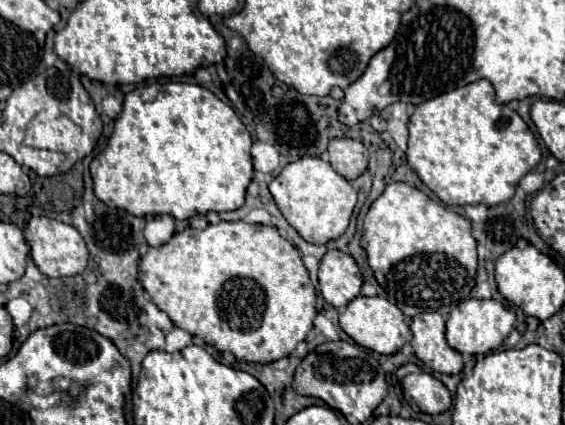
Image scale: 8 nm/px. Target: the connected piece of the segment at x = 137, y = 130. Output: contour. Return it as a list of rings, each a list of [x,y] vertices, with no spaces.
[[[150,83],[124,97],[124,109],[106,149],[90,163],[94,193],[106,205],[112,201],[118,209],[138,217],[168,213],[176,219],[188,219],[208,211],[234,211],[244,205],[246,187],[254,175],[250,145],[252,137],[244,123],[212,91],[194,83]]]

